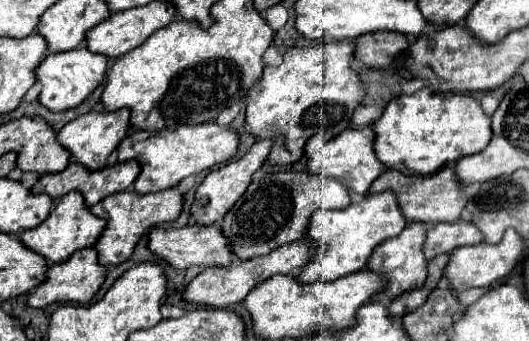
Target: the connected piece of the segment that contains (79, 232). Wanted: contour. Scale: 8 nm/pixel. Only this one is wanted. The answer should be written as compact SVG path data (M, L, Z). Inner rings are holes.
M68 192L66 196L62 196L56 202L50 216L38 228L22 232L20 240L34 252L48 258L50 262L64 262L72 252L86 248L86 246L94 246L98 242L100 234L104 232L104 228L106 228L106 220L98 218L90 212L90 208L84 204L84 198L80 196L80 192Z

